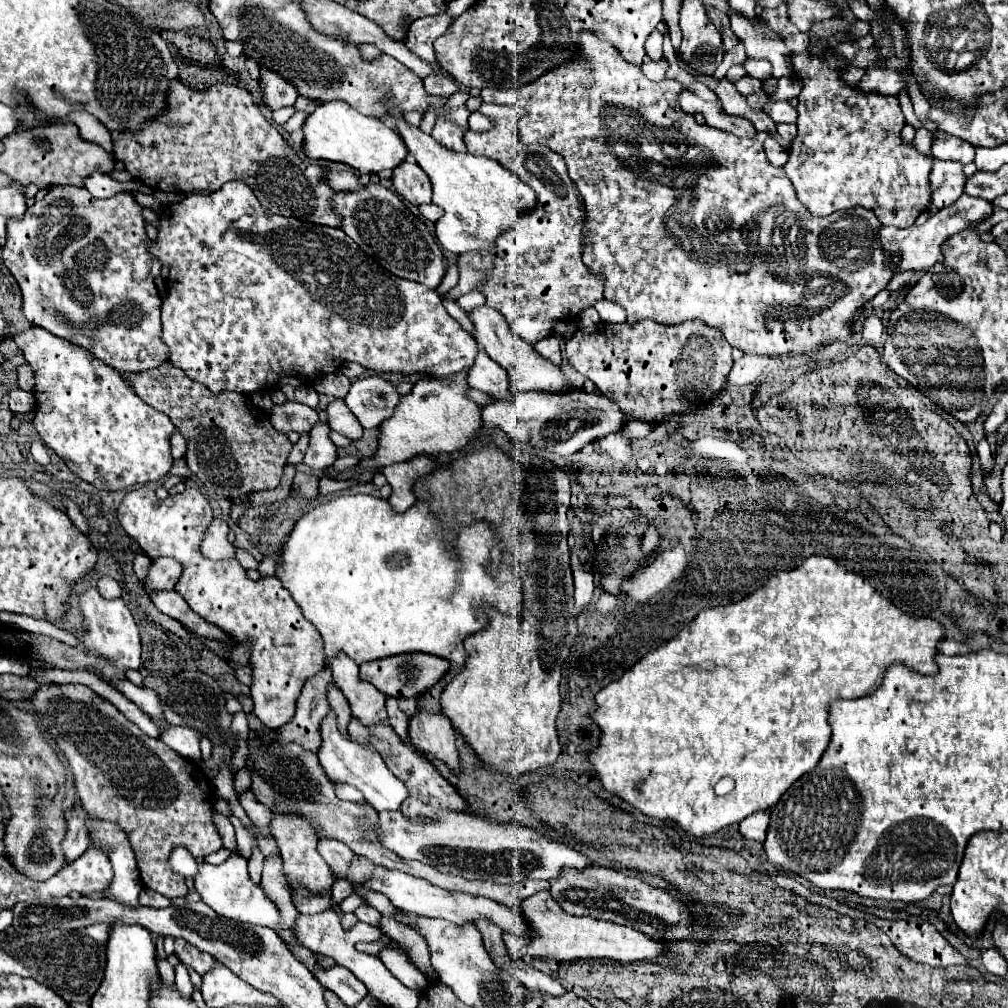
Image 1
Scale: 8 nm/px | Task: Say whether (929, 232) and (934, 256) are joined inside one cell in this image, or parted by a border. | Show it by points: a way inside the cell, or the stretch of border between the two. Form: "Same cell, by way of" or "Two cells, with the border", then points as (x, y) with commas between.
Same cell, by way of (921, 255)

